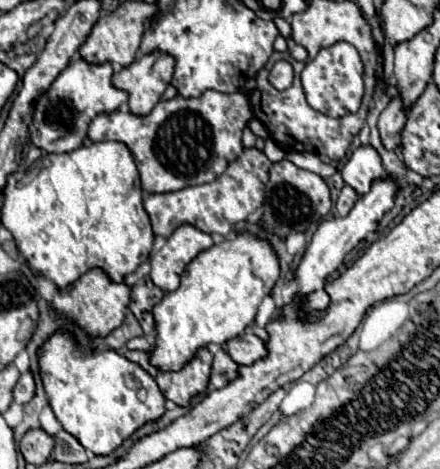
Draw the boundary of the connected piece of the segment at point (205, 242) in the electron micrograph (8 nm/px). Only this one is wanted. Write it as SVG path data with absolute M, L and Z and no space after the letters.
M183 224L169 238L167 244L151 256L151 280L163 292L179 288L179 278L185 266L203 250L213 246L213 238L195 226Z

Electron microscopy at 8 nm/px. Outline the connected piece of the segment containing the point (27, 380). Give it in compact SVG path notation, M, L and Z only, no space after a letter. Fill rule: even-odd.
M27 370L25 374L21 374L21 378L19 378L19 382L17 382L15 390L13 390L13 398L15 398L15 402L25 404L33 396L35 396L35 376L33 376L31 370Z

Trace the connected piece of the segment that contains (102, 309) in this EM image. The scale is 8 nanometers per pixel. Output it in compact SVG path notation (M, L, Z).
M95 268L85 272L75 284L69 286L67 292L57 290L51 300L51 308L59 316L67 316L67 320L71 320L77 328L81 328L89 338L97 338L97 336L105 338L115 328L121 326L129 304L129 294L131 290L125 284L113 284L103 270Z

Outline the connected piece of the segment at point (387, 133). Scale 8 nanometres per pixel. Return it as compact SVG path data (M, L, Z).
M393 98L389 102L389 106L381 112L379 122L377 122L377 128L379 128L379 134L381 134L381 142L383 142L385 148L389 148L389 150L399 148L401 130L405 126L405 120L407 120L407 114L405 114L401 102Z

